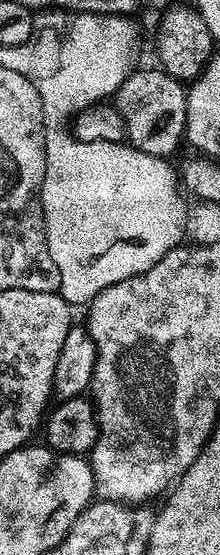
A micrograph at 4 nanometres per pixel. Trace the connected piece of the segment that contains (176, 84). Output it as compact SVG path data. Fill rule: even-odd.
M133 69L128 79L114 91L114 105L124 121L127 145L155 158L171 159L172 153L185 141L186 86L181 79L172 78L163 70Z

